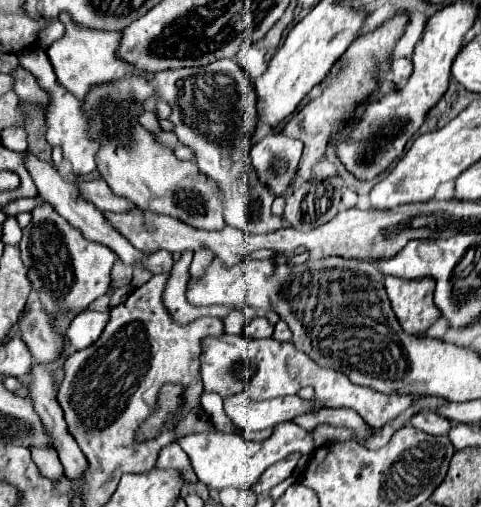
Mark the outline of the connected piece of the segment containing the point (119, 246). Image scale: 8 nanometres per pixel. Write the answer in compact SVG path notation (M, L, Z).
M28 152L28 154L26 154L26 168L28 168L28 172L32 174L34 184L36 184L38 192L40 192L40 196L42 196L48 204L52 204L52 208L54 208L60 216L64 216L74 228L78 228L78 230L84 234L84 238L108 246L108 248L114 250L114 252L118 254L118 258L120 258L124 264L128 264L128 266L136 266L136 264L138 264L138 266L146 268L146 270L152 272L152 274L168 274L168 272L170 272L170 268L172 268L172 264L174 264L172 254L168 254L166 250L158 250L158 252L152 252L152 254L144 254L144 252L136 250L118 230L114 230L114 228L104 220L104 216L102 216L100 210L94 210L92 204L78 200L78 188L74 186L74 182L64 182L62 176L60 176L60 172L58 172L52 164L46 164L46 162L38 160L34 154Z

